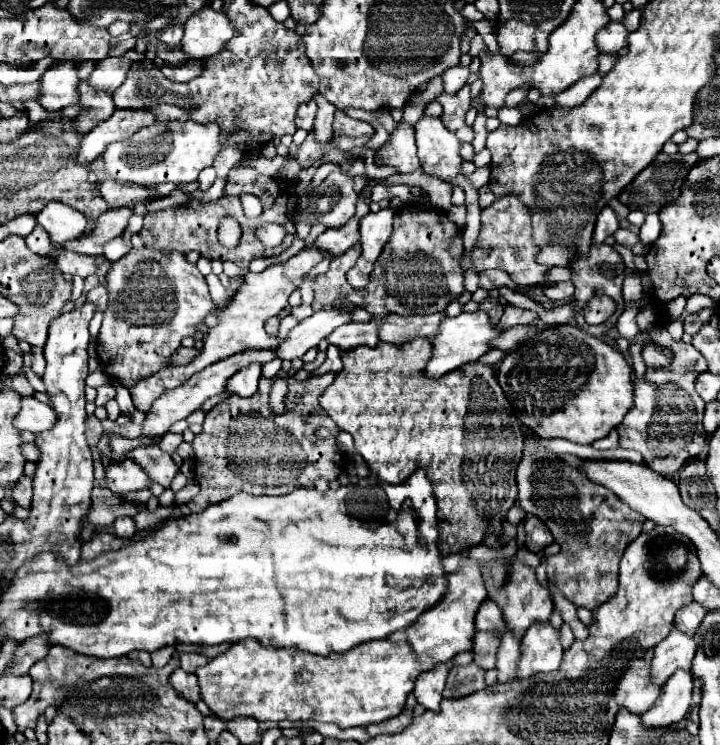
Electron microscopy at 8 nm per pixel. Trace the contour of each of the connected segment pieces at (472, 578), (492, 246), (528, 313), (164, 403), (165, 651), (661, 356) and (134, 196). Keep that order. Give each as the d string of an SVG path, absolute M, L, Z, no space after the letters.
M465 558L461 562L461 570L455 574L447 574L449 590L447 594L429 610L425 610L409 630L399 630L391 634L391 638L383 638L379 642L367 642L363 646L355 646L347 654L331 654L331 658L319 658L315 654L299 654L299 650L267 650L259 646L253 638L231 644L225 654L213 658L207 666L197 668L201 700L209 706L209 710L221 720L235 718L255 718L257 722L297 722L297 720L315 720L315 722L333 722L339 728L353 726L369 726L397 716L403 706L407 694L413 690L417 674L431 670L439 662L449 662L455 654L473 648L475 634L475 614L483 600L487 600L485 582L481 578L481 564Z
M515 194L497 198L491 206L487 206L481 212L481 232L471 256L461 260L463 270L475 268L477 272L481 272L487 268L501 268L511 276L511 280L517 286L535 286L539 282L547 282L551 268L537 262L541 248L533 240L531 218L531 208L527 208Z
M505 304L505 310L503 310L503 316L499 320L499 326L505 328L511 328L515 324L523 324L523 322L535 322L539 318L537 312L533 310L527 310L527 308L519 308L515 304Z
M245 350L245 352L239 352L239 354L233 354L233 356L227 356L215 364L209 364L205 370L193 374L185 384L173 388L173 390L167 390L163 392L151 406L151 410L147 412L147 418L143 422L143 434L141 438L151 438L151 436L163 436L169 426L177 420L183 420L187 418L193 410L201 408L201 404L211 398L211 396L217 396L221 394L225 388L227 388L227 382L231 380L231 374L239 372L241 368L249 366L251 362L257 362L257 364L265 364L265 362L271 362L273 358L277 356L275 350Z
M163 646L163 648L155 650L155 652L151 654L151 658L153 658L153 666L165 666L173 652L175 652L175 648L173 648L173 646L167 646L167 648Z
M645 342L641 354L643 354L643 360L647 366L667 366L671 362L669 356L663 350L659 350L653 342Z
M103 180L97 184L103 200L111 208L121 206L135 206L137 202L147 202L147 198L153 196L153 192L147 186L135 186L135 184L121 184L115 180Z

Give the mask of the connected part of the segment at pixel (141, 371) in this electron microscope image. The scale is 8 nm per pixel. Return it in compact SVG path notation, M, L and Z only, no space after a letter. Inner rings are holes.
M133 248L129 254L111 264L111 270L107 274L107 290L109 306L103 316L101 336L97 338L97 358L101 360L103 370L125 388L133 388L139 380L171 366L173 354L177 352L177 348L181 348L181 340L185 336L195 336L205 316L215 312L215 304L209 296L205 278L197 270L197 266L187 262L185 254L177 250L159 252L151 248Z

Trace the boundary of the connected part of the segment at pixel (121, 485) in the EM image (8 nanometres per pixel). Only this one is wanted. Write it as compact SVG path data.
M133 460L111 464L109 470L105 472L105 480L107 480L107 488L113 490L115 494L143 490L143 488L149 488L151 484L151 478L147 476L147 472L141 466L137 466Z

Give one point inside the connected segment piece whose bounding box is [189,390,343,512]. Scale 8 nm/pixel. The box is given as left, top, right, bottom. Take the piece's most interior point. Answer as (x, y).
(223, 467)

